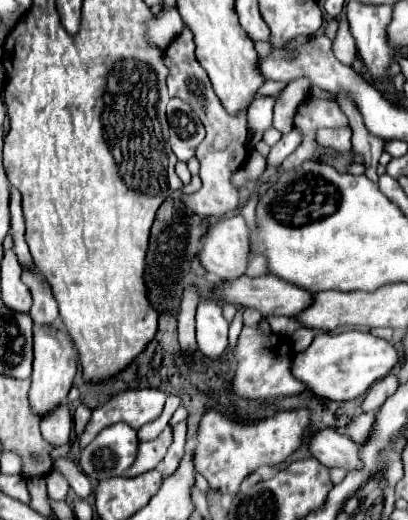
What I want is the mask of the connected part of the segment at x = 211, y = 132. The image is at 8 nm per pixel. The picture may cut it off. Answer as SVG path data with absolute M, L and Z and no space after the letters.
M184 28L184 32L168 46L168 50L164 52L164 64L168 66L170 96L182 98L186 104L190 104L206 128L206 138L196 148L196 158L200 160L200 178L202 178L204 186L194 194L184 194L182 200L190 210L194 210L200 216L222 218L224 214L236 210L240 204L240 194L230 184L230 176L232 176L232 172L236 172L244 164L246 154L248 154L248 148L246 148L246 112L242 112L238 116L226 114L218 96L212 90L208 74L204 72L204 68L198 64L198 60L194 56L192 32L188 28Z

